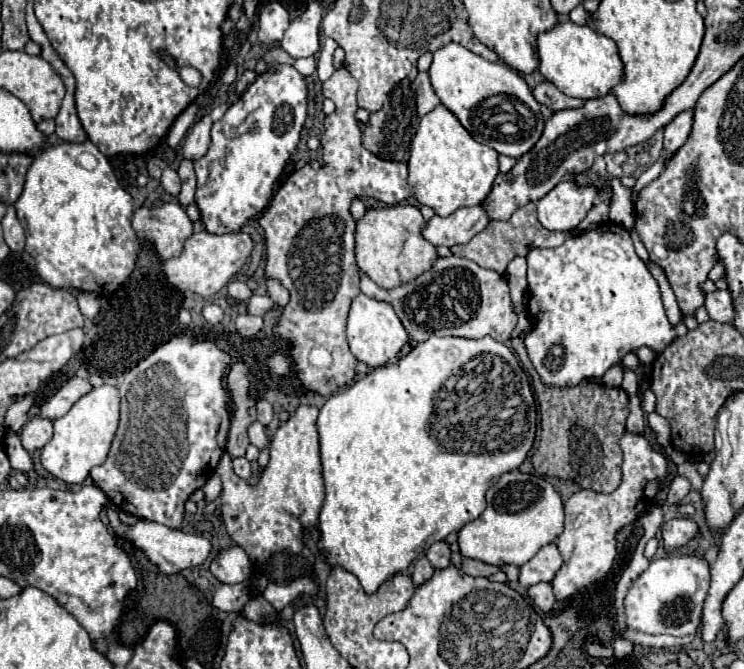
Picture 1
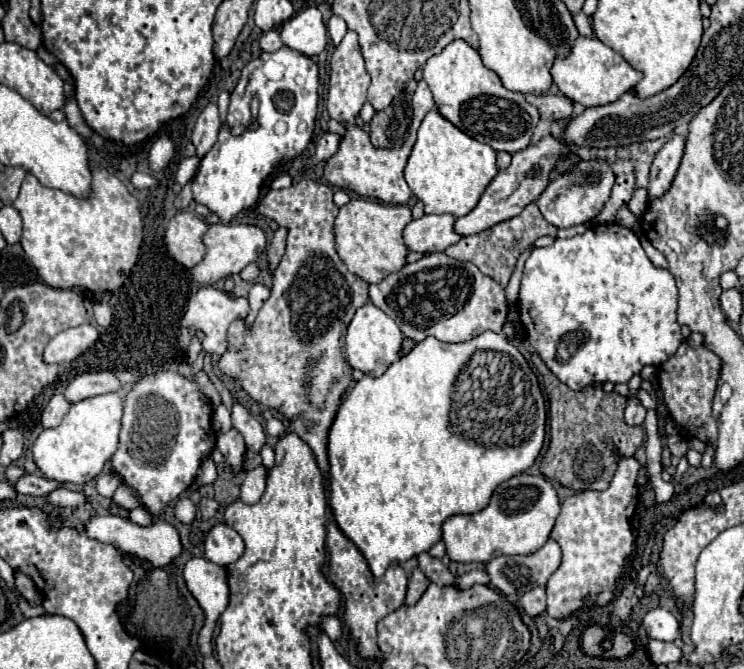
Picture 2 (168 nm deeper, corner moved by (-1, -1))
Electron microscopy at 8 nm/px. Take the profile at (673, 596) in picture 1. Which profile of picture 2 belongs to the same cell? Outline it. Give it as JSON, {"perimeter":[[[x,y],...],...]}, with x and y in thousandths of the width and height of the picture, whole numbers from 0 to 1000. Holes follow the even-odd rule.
{"perimeter":[[[884,906],[884,909],[874,912],[866,921],[863,936],[868,939],[871,951],[882,954],[882,957],[903,960],[914,948],[914,924],[906,915],[901,915],[898,909],[892,909],[892,906]]]}

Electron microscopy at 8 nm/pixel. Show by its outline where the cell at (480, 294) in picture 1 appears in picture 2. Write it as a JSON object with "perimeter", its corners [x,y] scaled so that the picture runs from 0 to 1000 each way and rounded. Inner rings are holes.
{"perimeter":[[[586,377],[562,392],[546,395],[546,404],[524,410],[511,425],[497,425],[497,451],[516,463],[546,505],[567,511],[583,502],[594,511],[634,508],[645,496],[675,496],[683,469],[680,433],[659,413],[651,413],[637,395],[608,389]]]}

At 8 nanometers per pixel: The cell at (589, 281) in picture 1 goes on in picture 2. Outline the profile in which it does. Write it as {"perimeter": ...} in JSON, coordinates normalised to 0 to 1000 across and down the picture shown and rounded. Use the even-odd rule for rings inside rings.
{"perimeter":[[[801,335],[796,341],[790,341],[785,350],[777,350],[772,356],[763,356],[763,359],[753,359],[747,356],[747,362],[742,368],[734,368],[734,371],[720,371],[715,374],[715,380],[710,383],[707,389],[707,398],[704,398],[704,407],[702,407],[702,422],[699,422],[699,445],[696,445],[696,469],[699,469],[699,478],[702,484],[707,487],[707,499],[710,499],[710,508],[715,514],[715,520],[726,529],[726,535],[731,538],[731,544],[739,550],[739,556],[753,568],[758,571],[763,580],[769,583],[782,583],[788,580],[790,574],[798,574],[798,571],[825,571],[825,574],[833,574],[833,571],[844,571],[852,559],[858,559],[868,544],[876,544],[876,547],[887,547],[890,541],[895,541],[914,517],[917,511],[917,496],[914,496],[914,484],[909,481],[909,451],[911,451],[911,433],[909,433],[909,425],[906,425],[906,416],[898,404],[890,404],[890,401],[882,401],[866,371],[860,368],[860,359],[855,356],[855,350],[836,338],[836,335]]]}

